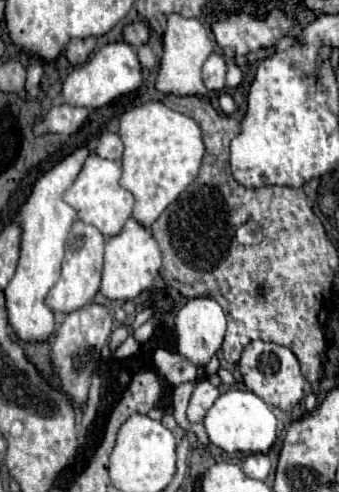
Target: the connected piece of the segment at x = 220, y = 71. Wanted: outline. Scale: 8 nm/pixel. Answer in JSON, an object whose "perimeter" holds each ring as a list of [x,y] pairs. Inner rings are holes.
{"perimeter":[[[212,53],[202,67],[202,79],[204,85],[212,91],[218,91],[224,87],[224,79],[226,79],[226,59],[220,53]]]}

